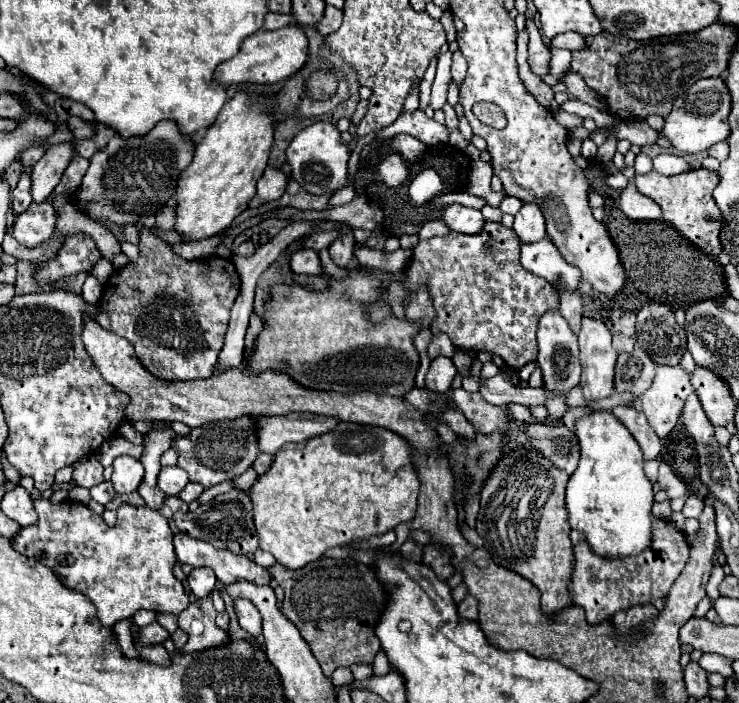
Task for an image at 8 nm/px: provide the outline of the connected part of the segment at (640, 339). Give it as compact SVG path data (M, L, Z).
M650 302L638 312L636 342L656 364L676 366L686 352L686 332L666 304Z

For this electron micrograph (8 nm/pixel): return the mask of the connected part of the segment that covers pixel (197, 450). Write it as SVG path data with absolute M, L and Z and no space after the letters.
M244 416L238 420L212 422L194 428L188 436L176 436L172 448L178 454L178 466L188 472L190 482L198 482L204 488L212 488L224 480L232 480L234 476L246 472L260 452L256 430L252 424L254 420L256 418L252 416Z

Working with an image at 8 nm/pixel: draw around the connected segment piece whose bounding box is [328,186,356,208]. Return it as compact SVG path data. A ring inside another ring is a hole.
M346 186L331 196L328 207L331 208L336 205L348 204L355 196L356 192L354 192L354 186Z

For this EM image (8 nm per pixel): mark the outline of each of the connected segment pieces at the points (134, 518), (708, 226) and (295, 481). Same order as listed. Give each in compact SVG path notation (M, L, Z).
M40 498L34 500L34 510L38 514L38 522L20 528L20 532L10 540L12 548L48 566L64 586L88 596L90 602L96 606L96 616L100 624L104 624L104 628L114 630L116 622L132 618L140 608L180 614L188 606L188 596L184 594L182 582L178 582L172 574L172 566L176 562L172 530L160 512L148 506L136 508L130 504L122 504L116 512L116 526L108 526L104 524L102 516L96 516L88 506L74 500L52 504L52 500Z
M706 168L690 170L680 176L660 176L656 170L650 170L648 174L636 174L634 176L636 188L652 198L660 210L662 218L672 224L682 236L686 236L690 242L694 242L702 252L708 256L718 256L722 254L722 244L720 244L720 228L722 228L722 212L716 206L712 192L718 186L718 174Z
M338 422L338 426L332 432L320 434L320 436L310 438L306 442L300 442L300 444L284 444L284 448L280 448L276 452L270 468L262 476L256 478L256 482L252 484L248 496L250 496L252 506L254 506L254 528L256 528L256 534L258 534L258 540L260 540L260 548L264 552L270 552L282 566L286 566L290 570L296 570L296 568L306 566L308 562L318 560L328 548L342 546L342 544L352 542L352 540L366 540L370 536L384 534L384 532L396 528L396 524L400 524L400 522L412 520L414 514L416 514L418 474L416 474L416 470L412 466L412 460L410 460L410 444L404 438L400 438L398 434L394 434L390 430L384 430L384 428L378 428L378 426L362 426L362 424L352 424L352 422Z

